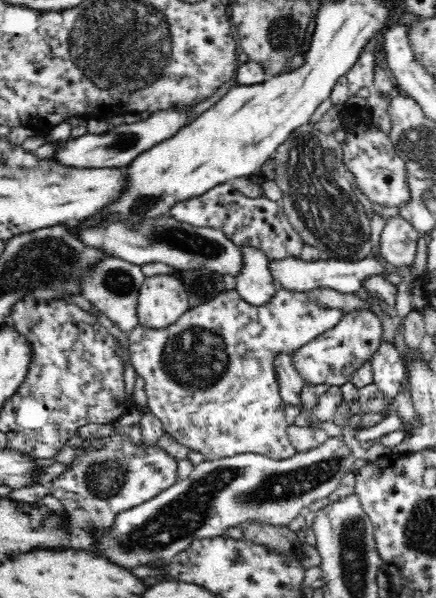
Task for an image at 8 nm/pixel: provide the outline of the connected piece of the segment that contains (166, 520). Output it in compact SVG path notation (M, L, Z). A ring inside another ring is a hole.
M329 437L320 447L315 447L305 452L297 451L292 457L283 460L274 460L266 455L255 453L243 453L233 456L234 457L216 459L214 461L203 461L192 468L187 478L177 480L172 487L161 491L156 497L149 499L146 503L141 503L136 507L131 507L126 511L118 513L113 523L114 527L112 527L112 529L108 531L108 535L100 541L100 549L104 549L104 551L106 551L106 557L108 557L110 561L114 561L116 565L120 565L120 567L136 567L136 565L140 565L140 563L152 565L153 567L168 567L170 561L172 561L172 557L178 555L180 551L186 551L188 545L190 545L194 539L214 538L225 535L226 531L228 531L228 527L240 527L240 525L244 525L246 521L247 523L265 523L266 525L289 527L290 521L292 521L296 515L306 512L310 503L314 503L314 501L318 501L318 499L322 499L323 497L328 497L328 495L340 485L342 477L348 475L348 473L355 472L354 462L358 460L358 458L354 457L341 437Z

